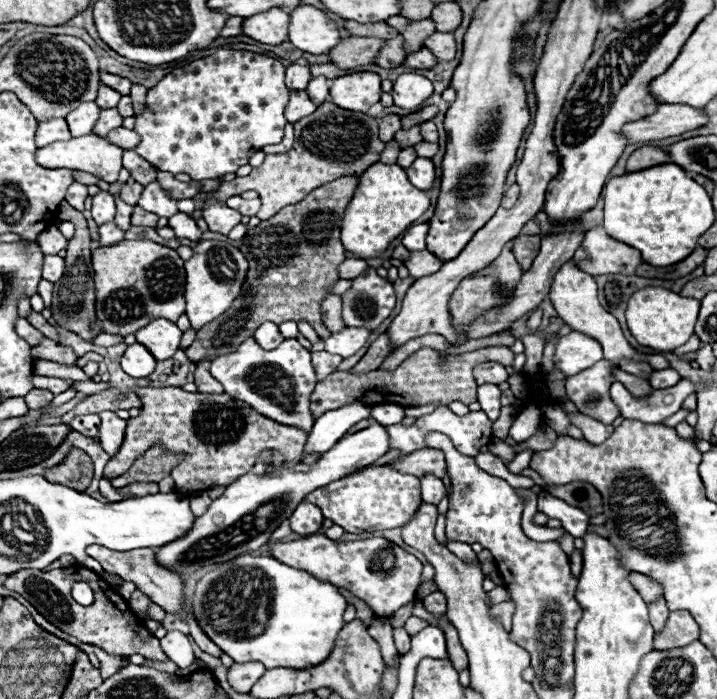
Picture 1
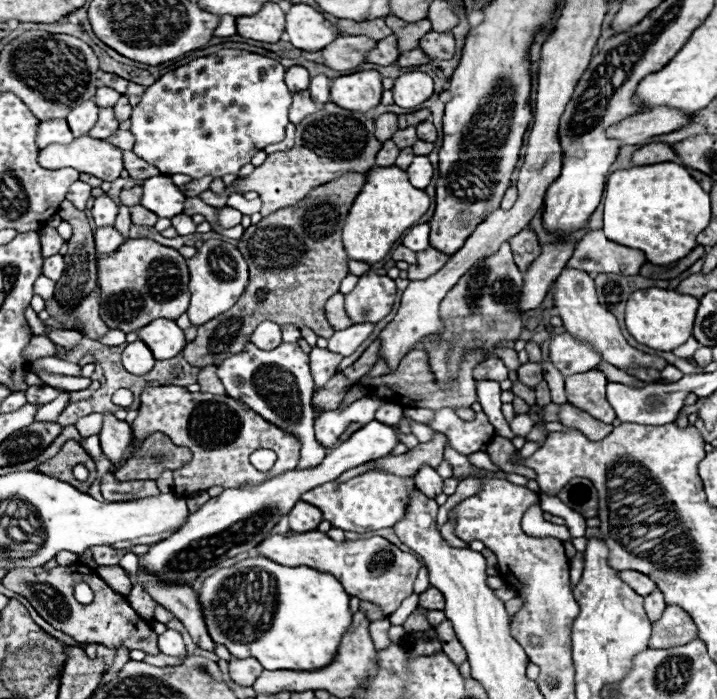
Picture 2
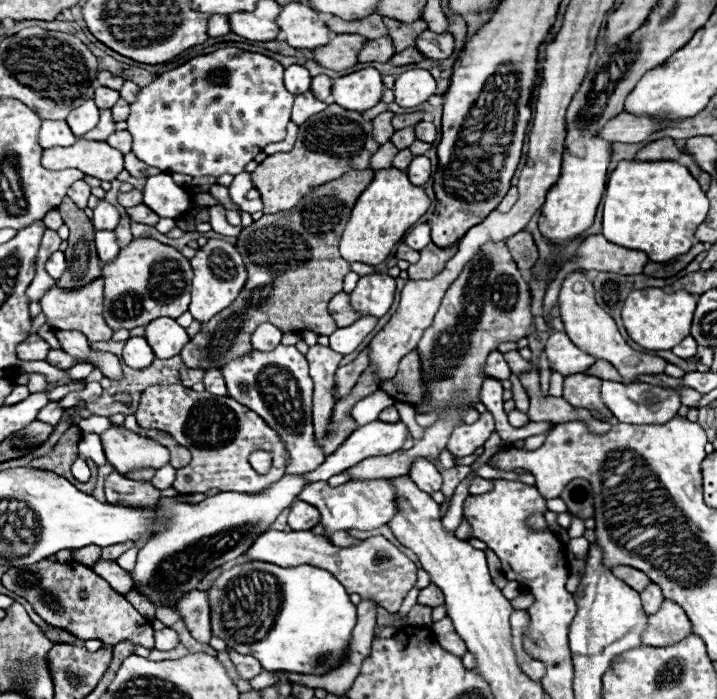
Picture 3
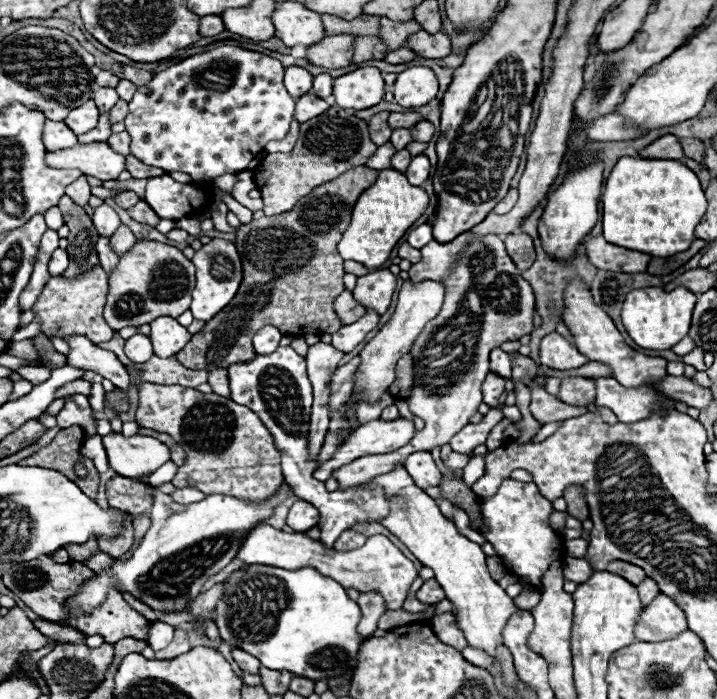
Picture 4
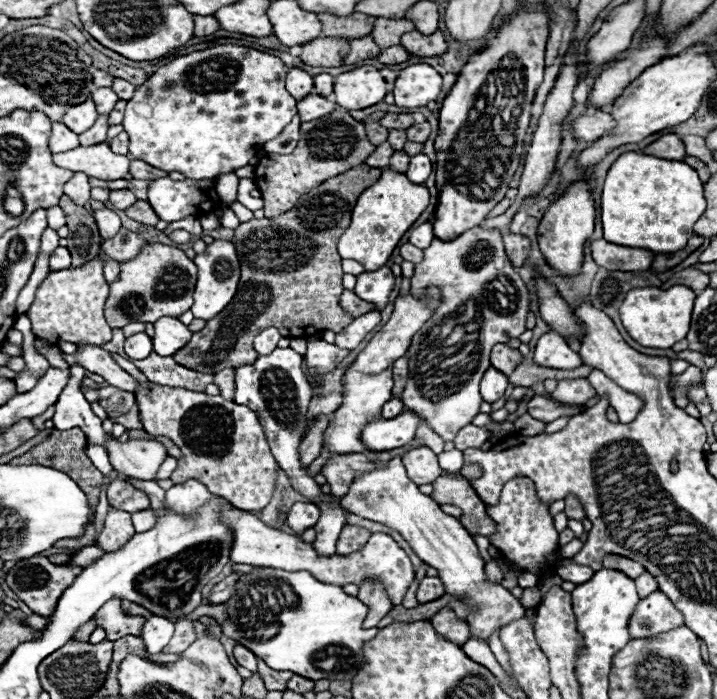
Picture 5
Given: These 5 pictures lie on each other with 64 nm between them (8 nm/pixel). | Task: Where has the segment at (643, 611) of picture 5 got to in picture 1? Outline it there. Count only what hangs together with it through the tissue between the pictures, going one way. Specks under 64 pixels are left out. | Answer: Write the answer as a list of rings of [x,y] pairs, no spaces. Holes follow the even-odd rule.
[[[686,610],[670,612],[664,630],[654,636],[654,648],[656,650],[682,648],[682,646],[688,646],[690,642],[698,640],[698,636],[700,636],[700,626],[690,616],[690,612],[686,612]]]

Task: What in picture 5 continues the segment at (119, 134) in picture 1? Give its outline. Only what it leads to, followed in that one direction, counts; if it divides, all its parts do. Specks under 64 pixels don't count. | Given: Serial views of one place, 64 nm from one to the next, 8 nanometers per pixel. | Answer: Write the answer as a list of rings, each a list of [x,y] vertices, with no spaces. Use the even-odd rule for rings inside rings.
[[[120,132],[116,138],[112,138],[110,142],[110,148],[116,152],[116,154],[128,154],[128,134],[126,132]]]

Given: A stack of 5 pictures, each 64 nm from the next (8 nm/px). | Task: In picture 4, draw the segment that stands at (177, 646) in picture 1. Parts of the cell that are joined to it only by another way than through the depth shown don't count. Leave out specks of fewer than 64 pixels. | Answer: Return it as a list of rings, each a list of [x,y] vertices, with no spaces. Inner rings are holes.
[[[160,620],[152,622],[150,642],[148,642],[148,646],[152,650],[164,650],[172,642],[172,638],[174,638],[174,626],[170,626],[166,622],[160,622]]]

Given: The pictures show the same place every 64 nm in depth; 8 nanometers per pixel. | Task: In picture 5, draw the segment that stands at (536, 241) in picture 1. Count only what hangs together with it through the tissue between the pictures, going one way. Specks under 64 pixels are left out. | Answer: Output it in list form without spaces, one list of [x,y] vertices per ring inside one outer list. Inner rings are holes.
[[[506,234],[504,246],[506,246],[506,254],[508,254],[510,262],[516,268],[522,268],[528,260],[528,254],[530,254],[530,240],[522,234]]]

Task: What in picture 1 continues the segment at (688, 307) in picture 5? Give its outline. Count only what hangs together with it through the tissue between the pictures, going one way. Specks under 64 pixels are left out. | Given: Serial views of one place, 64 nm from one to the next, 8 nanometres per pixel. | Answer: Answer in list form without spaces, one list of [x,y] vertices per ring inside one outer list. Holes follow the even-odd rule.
[[[648,286],[644,290],[634,292],[634,296],[630,296],[628,308],[626,308],[626,324],[632,336],[638,340],[638,344],[664,350],[664,352],[672,352],[678,346],[686,344],[688,338],[694,334],[692,328],[696,324],[698,310],[700,310],[700,302],[694,298],[684,298],[666,288]]]

